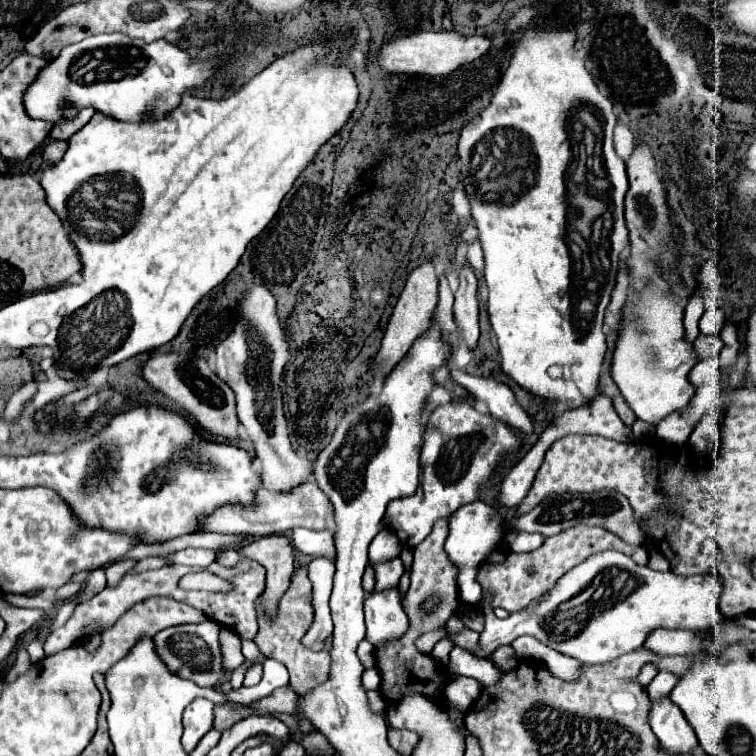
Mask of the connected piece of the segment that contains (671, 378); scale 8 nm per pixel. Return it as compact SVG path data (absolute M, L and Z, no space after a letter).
M646 283L642 291L632 291L626 299L622 309L624 321L612 351L610 375L640 421L658 425L670 413L686 411L696 395L696 387L688 375L698 363L698 355L694 355L694 347L686 339L682 317L684 307L658 283Z

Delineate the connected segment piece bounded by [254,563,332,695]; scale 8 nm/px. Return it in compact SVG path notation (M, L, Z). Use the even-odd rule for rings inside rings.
M296 565L292 577L290 577L290 587L288 591L282 595L282 599L278 601L276 607L276 615L270 617L270 613L264 607L264 595L258 597L256 601L256 613L258 613L258 625L260 631L254 639L254 643L260 647L260 651L266 657L274 657L276 661L284 663L290 671L290 687L298 693L298 695L306 695L310 693L310 689L326 683L326 679L330 679L330 653L328 651L310 651L302 645L302 637L308 633L312 619L302 619L302 617L314 617L314 607L312 607L312 583L308 579L308 567L306 565Z

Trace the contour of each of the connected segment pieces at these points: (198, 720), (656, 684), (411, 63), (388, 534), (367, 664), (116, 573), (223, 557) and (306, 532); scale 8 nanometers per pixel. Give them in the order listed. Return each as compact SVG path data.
M196 697L186 707L182 717L182 725L184 725L182 745L186 753L192 753L198 741L212 729L212 711L214 711L214 703L204 697Z
M658 671L658 675L652 679L652 683L646 687L646 691L650 693L652 699L658 699L658 697L668 695L676 683L678 683L678 675L670 673L670 671Z
M420 31L412 33L408 37L396 39L388 45L382 47L378 55L378 65L386 73L408 73L408 75L432 75L432 77L446 77L472 61L480 59L490 51L492 43L486 37L480 35L462 35L456 31L442 31L442 33L432 33L432 31Z
M382 529L368 547L368 559L370 563L388 561L392 557L398 557L402 551L402 543L398 543L398 537L390 529Z
M366 639L360 642L357 648L357 655L366 669L373 667L376 663L375 648Z
M124 559L112 563L106 567L106 579L110 587L116 587L120 583L120 579L124 577L136 564L132 559Z
M226 549L226 551L222 551L222 553L216 557L216 561L218 561L222 567L234 567L234 565L238 565L238 561L240 561L240 553L238 553L236 549Z
M294 529L292 531L292 541L294 547L310 557L326 555L332 557L336 555L334 551L334 541L332 541L332 531L312 531L312 529Z

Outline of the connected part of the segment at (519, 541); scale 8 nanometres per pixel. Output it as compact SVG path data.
M516 531L508 535L508 545L512 551L516 553L530 553L534 549L538 549L544 543L544 537L538 533L524 533L524 531Z

